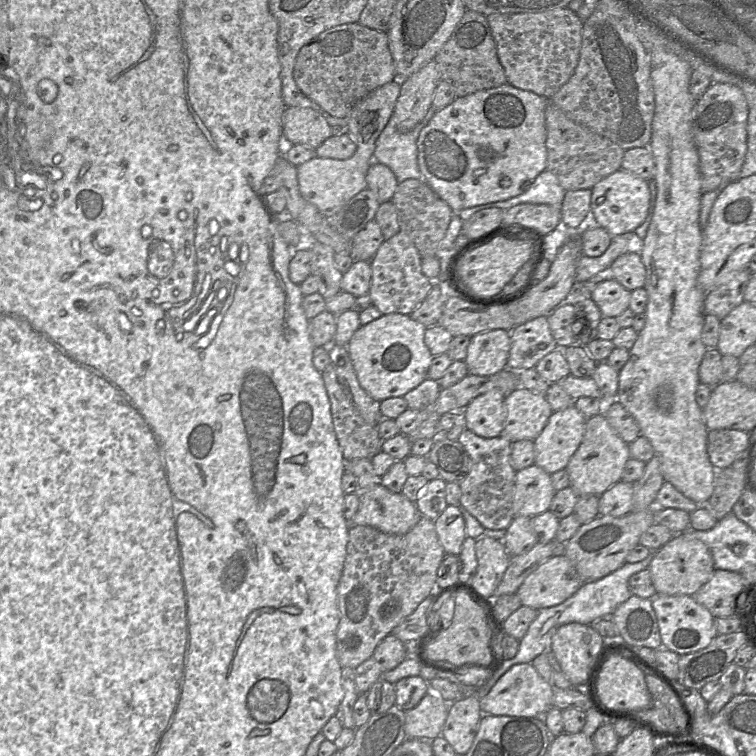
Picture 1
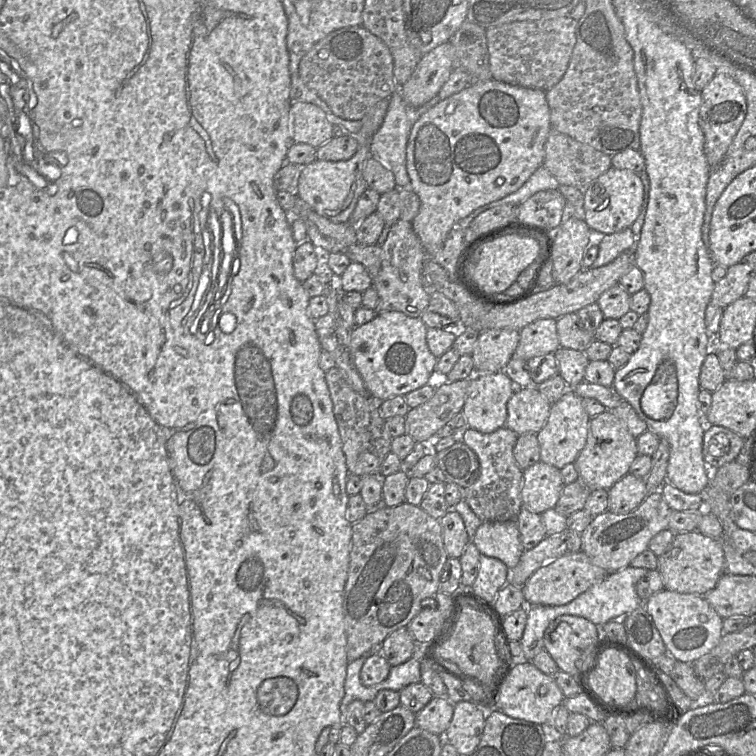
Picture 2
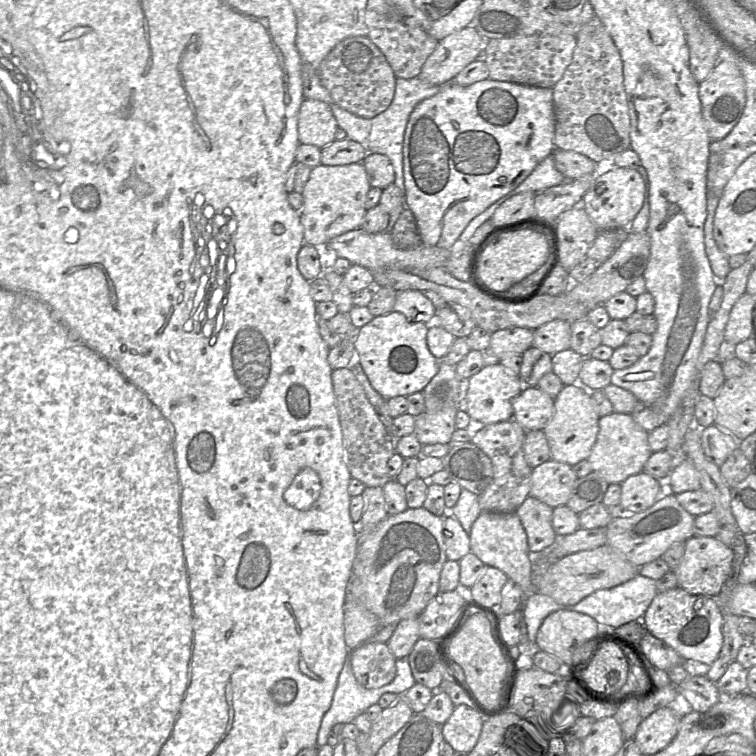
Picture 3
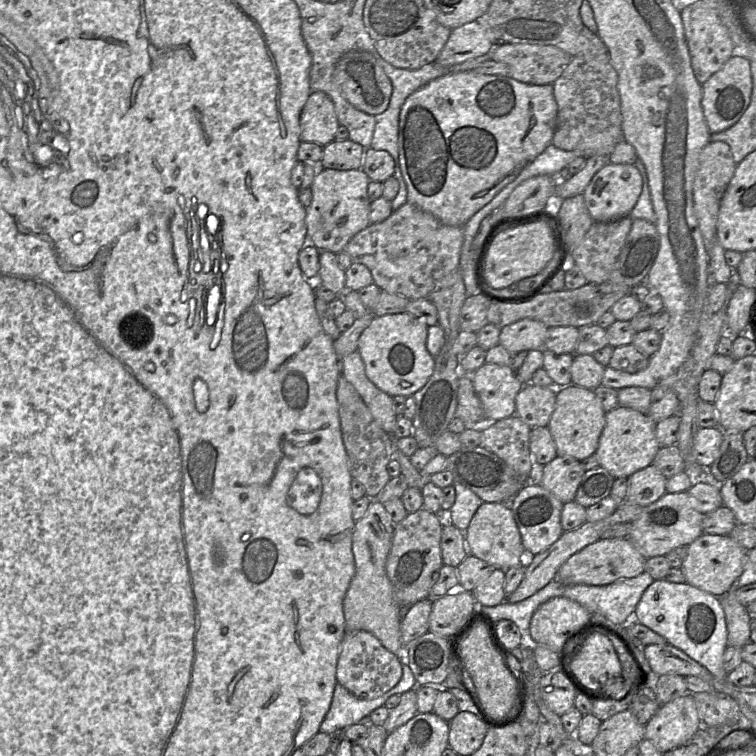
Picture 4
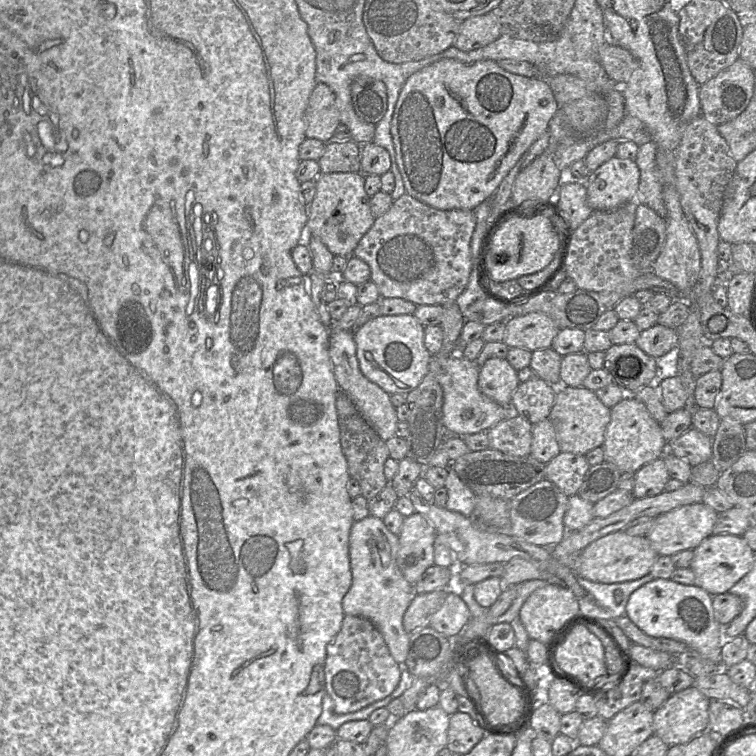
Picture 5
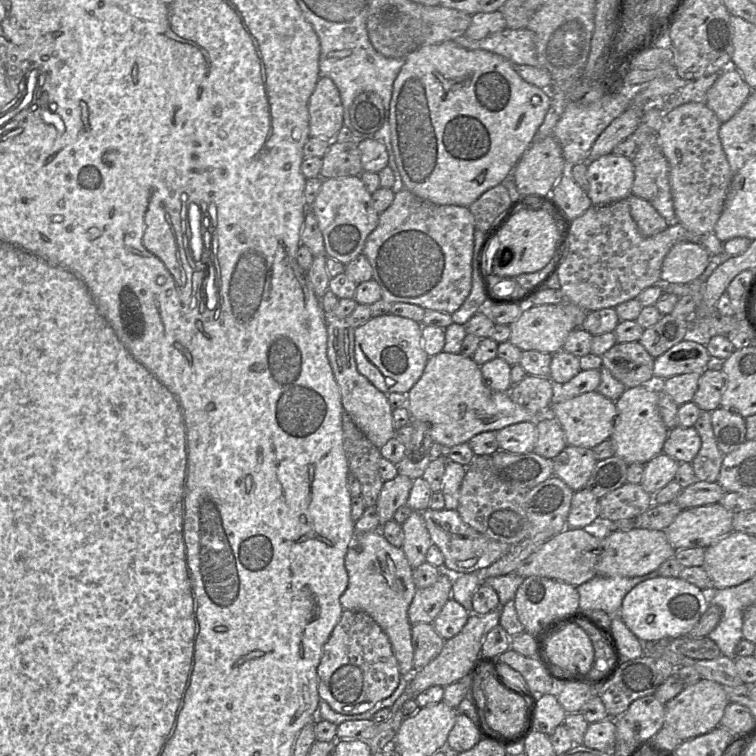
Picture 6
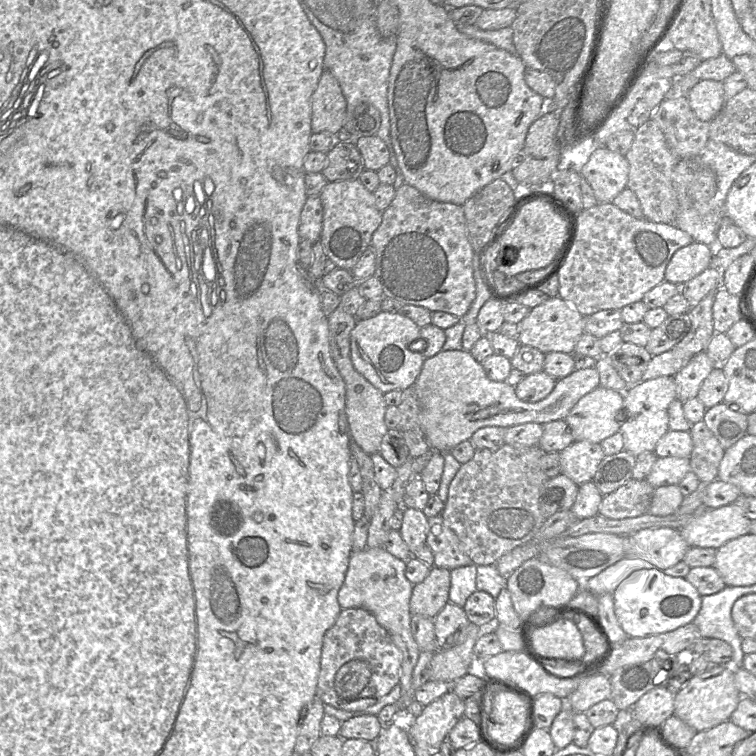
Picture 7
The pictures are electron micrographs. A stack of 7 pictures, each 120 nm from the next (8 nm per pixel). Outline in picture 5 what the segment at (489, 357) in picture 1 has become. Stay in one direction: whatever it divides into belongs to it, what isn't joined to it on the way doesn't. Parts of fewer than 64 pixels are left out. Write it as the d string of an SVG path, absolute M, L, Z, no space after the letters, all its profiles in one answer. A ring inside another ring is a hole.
M538 312L509 317L505 321L505 327L503 342L509 348L524 348L529 351L551 347L560 331L550 317Z

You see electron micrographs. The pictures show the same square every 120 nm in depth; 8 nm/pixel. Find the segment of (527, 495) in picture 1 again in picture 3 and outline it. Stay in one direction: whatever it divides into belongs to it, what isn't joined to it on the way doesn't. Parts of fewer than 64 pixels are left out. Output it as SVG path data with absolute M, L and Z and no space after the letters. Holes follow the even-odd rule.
M549 459L532 468L529 494L552 508L563 506L577 478L572 466Z

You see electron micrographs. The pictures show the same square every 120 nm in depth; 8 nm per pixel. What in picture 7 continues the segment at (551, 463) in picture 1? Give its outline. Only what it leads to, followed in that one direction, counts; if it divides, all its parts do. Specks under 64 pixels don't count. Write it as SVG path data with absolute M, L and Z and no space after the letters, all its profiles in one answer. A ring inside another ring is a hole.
M598 386L583 396L565 421L574 441L601 443L619 432L624 422L624 392Z

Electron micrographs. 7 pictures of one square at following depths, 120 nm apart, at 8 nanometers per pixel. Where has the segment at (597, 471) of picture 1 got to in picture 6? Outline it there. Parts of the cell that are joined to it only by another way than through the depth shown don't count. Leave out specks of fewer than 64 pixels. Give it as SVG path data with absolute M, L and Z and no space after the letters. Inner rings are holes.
M640 385L626 388L615 403L617 415L612 435L609 438L615 446L615 455L622 458L627 464L646 464L653 457L662 453L669 429L660 415L658 387Z

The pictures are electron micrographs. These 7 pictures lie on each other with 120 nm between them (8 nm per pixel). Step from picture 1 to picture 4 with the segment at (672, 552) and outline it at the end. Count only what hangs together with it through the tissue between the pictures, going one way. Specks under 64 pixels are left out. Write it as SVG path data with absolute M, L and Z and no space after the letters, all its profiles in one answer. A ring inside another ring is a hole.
M702 533L687 546L686 557L680 566L685 582L716 597L723 596L741 575L747 550L729 535Z

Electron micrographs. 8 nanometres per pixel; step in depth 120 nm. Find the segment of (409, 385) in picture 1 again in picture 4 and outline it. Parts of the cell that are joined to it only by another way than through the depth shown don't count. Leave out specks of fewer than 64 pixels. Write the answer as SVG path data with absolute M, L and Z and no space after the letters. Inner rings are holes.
M408 312L374 316L358 339L358 352L365 366L368 379L390 396L410 396L420 390L434 370L434 358L426 346L428 325Z

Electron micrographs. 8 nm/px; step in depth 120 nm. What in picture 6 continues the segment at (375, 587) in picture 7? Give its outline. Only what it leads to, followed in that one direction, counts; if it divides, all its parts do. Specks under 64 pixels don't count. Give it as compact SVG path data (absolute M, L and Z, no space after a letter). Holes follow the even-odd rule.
M379 530L356 534L345 556L348 586L340 596L343 610L363 611L368 614L388 636L402 676L414 672L412 624L408 609L416 592L413 568L402 548L391 545Z

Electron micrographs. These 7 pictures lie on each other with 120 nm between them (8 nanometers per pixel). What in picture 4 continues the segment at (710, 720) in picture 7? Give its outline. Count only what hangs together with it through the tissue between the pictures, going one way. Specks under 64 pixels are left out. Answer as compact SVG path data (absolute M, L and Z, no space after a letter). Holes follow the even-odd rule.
M687 693L660 705L645 724L644 738L665 753L689 744L701 727L693 694Z

